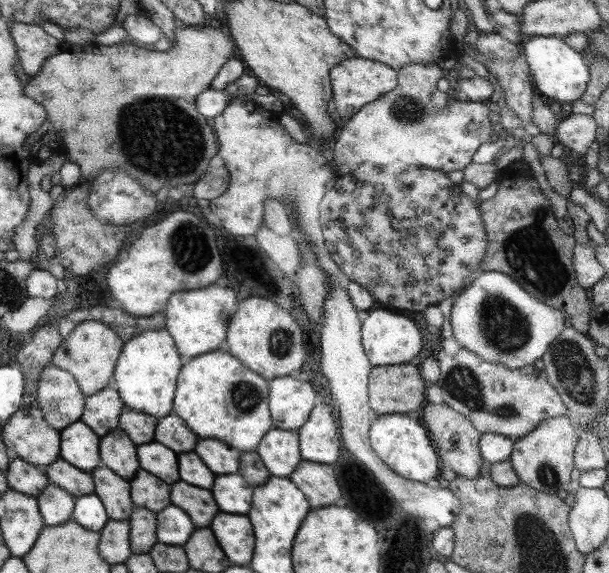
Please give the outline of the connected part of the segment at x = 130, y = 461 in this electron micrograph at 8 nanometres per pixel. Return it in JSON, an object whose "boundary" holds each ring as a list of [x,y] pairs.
{"boundary":[[[120,429],[100,437],[99,451],[104,466],[128,483],[134,478],[139,468],[136,446]]]}

